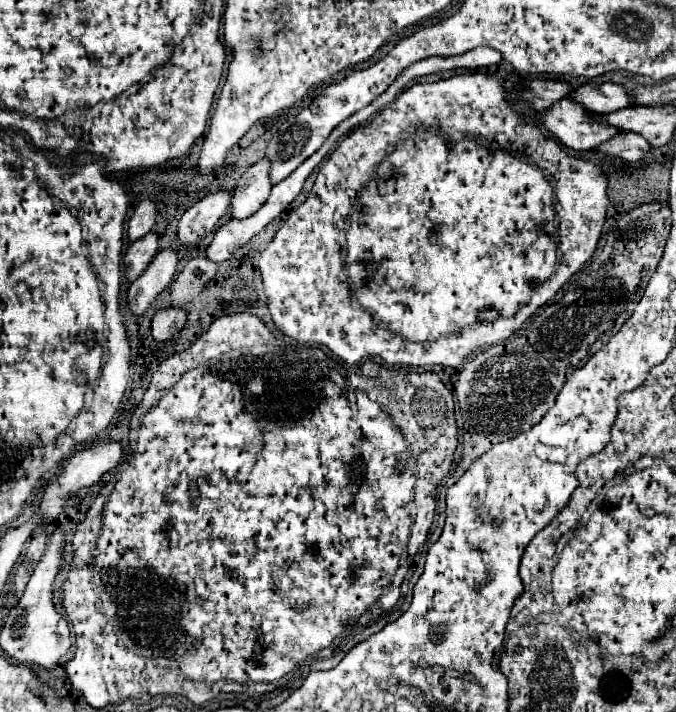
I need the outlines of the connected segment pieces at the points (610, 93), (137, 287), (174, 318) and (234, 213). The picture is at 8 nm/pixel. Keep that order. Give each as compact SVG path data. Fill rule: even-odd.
M583 84L579 88L575 88L575 94L571 94L569 100L575 100L577 104L581 104L587 112L593 114L609 114L621 108L631 106L631 98L625 90L625 86L621 84Z
M167 248L159 252L149 264L149 268L129 286L127 306L133 316L145 314L145 310L155 302L155 298L169 286L177 262L177 250Z
M177 308L159 310L151 322L151 336L157 342L169 340L175 332L179 332L185 326L185 318L187 318L185 310L177 310Z
M261 158L237 180L237 186L231 198L231 218L235 220L249 218L265 204L271 192L269 166L271 162L267 158Z

